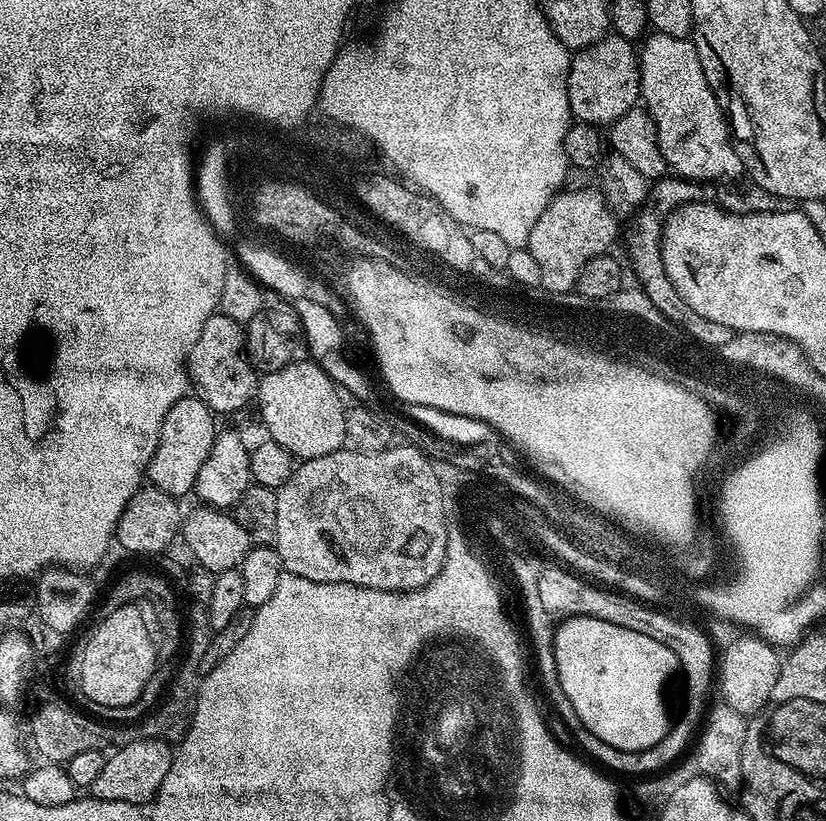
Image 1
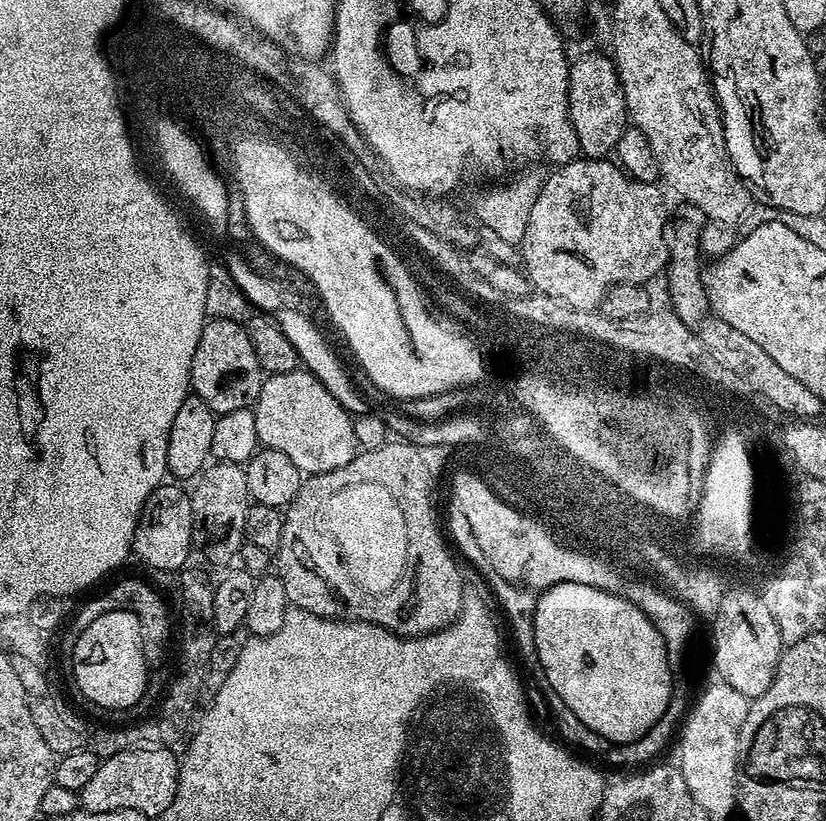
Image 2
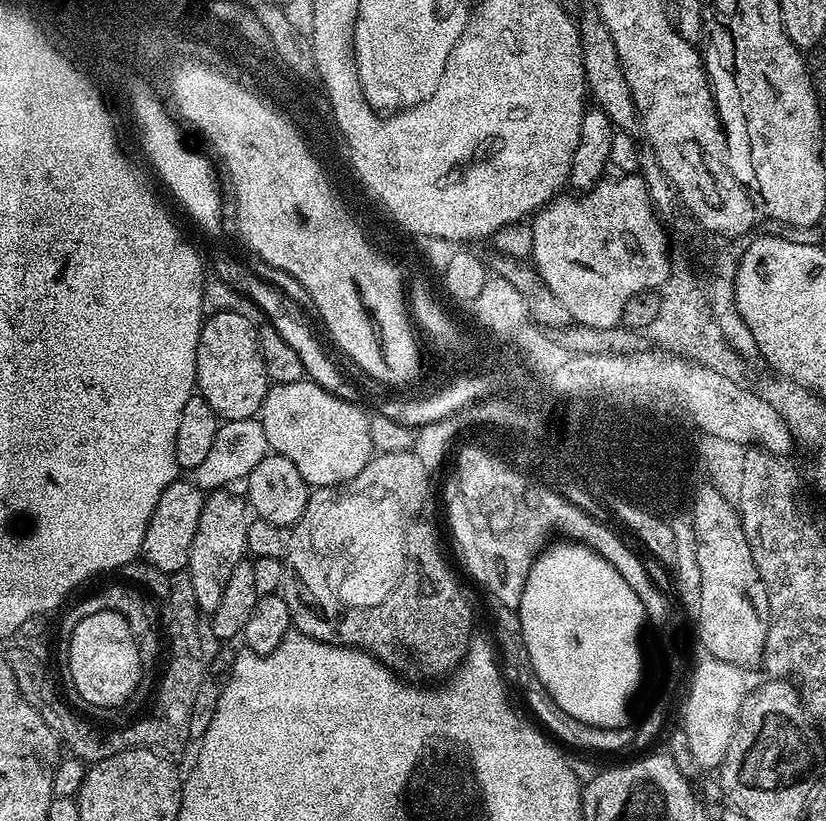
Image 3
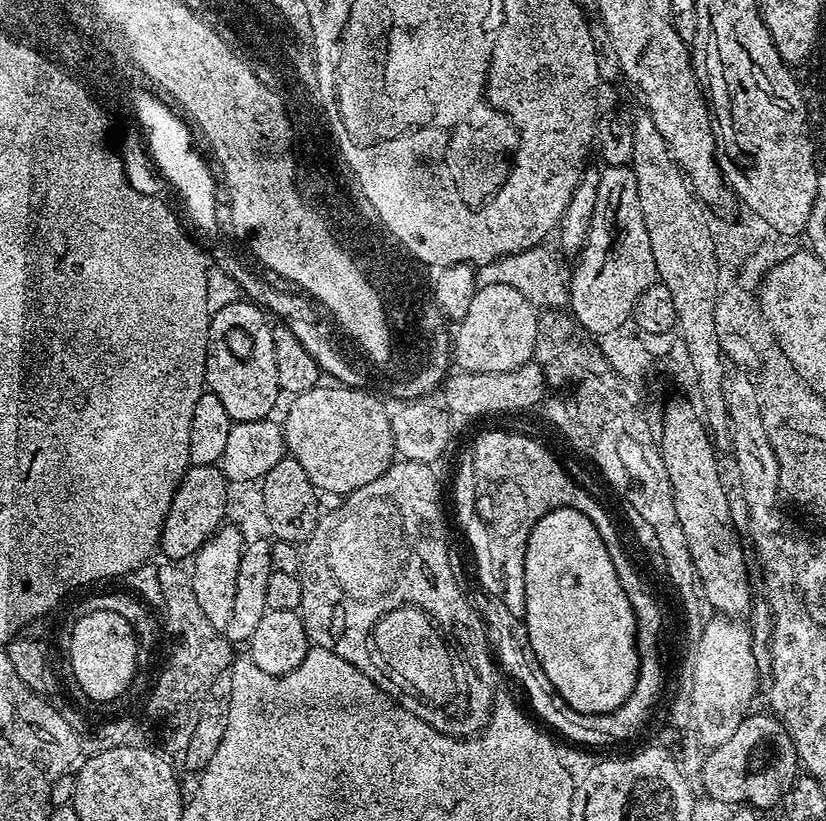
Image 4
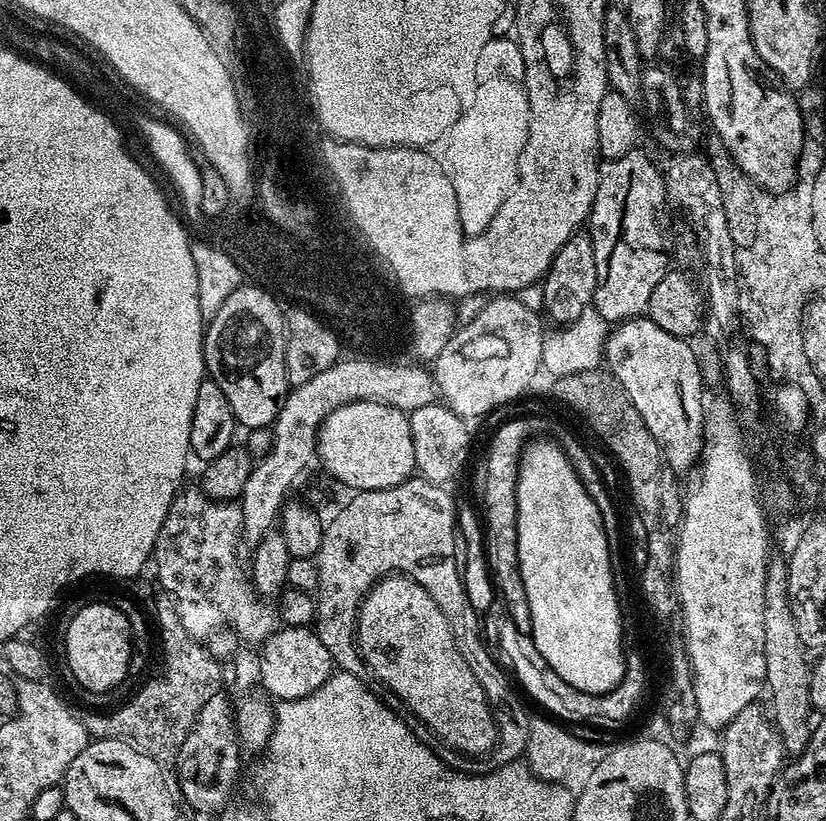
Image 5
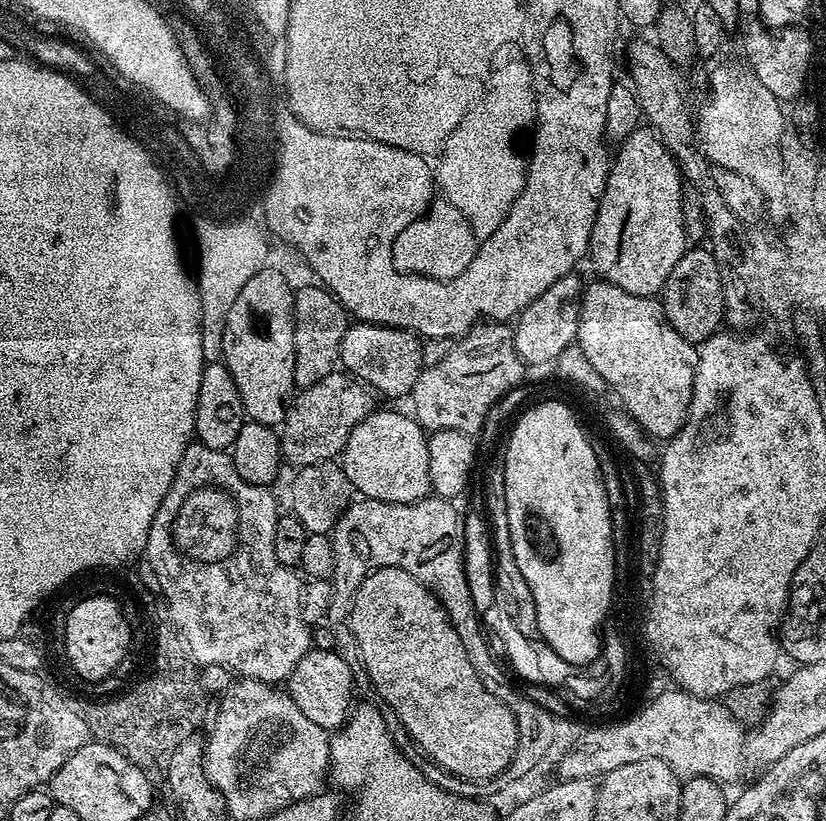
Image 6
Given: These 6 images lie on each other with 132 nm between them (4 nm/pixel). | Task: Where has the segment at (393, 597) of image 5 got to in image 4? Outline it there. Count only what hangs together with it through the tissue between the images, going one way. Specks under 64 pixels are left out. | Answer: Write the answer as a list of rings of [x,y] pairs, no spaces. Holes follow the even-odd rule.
[[[405,606],[387,612],[372,630],[374,652],[388,663],[388,668],[400,680],[405,680],[414,691],[428,700],[444,700],[456,688],[452,673],[453,653],[439,628],[421,610]]]

